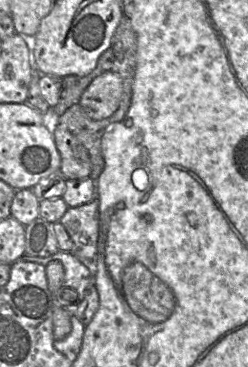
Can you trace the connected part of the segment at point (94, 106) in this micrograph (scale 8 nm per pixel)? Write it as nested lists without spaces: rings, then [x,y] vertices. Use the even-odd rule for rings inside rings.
[[[104,72],[83,92],[80,106],[86,115],[95,121],[112,116],[120,106],[123,97],[121,77],[113,72]]]

